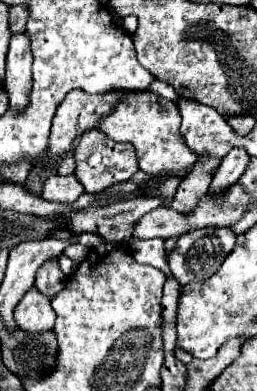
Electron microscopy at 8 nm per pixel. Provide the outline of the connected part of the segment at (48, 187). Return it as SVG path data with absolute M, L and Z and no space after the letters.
M51 176L43 184L43 198L49 202L63 202L73 204L83 194L81 182L77 182L75 176Z

